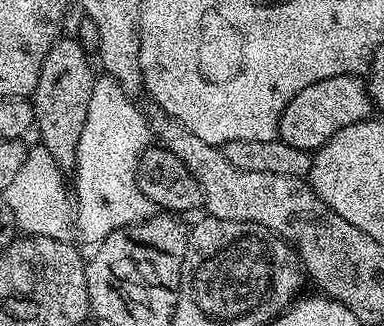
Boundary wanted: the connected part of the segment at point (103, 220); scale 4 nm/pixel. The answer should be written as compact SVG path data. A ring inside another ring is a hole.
M101 75L94 80L75 170L77 233L89 247L100 245L111 231L137 225L151 215L147 195L143 195L137 186L138 159L150 146L151 129L148 118L135 109L132 101L113 77Z

